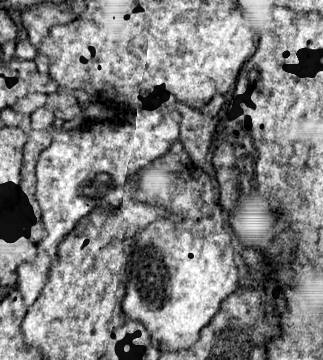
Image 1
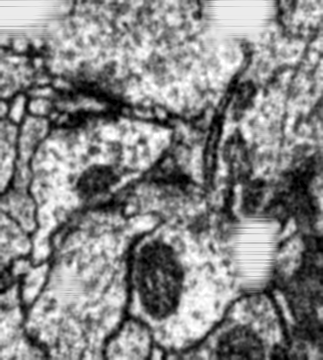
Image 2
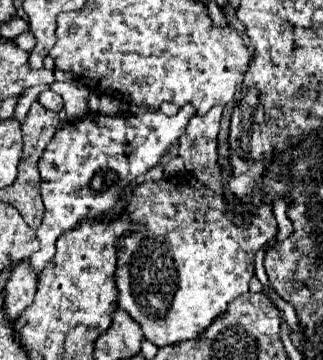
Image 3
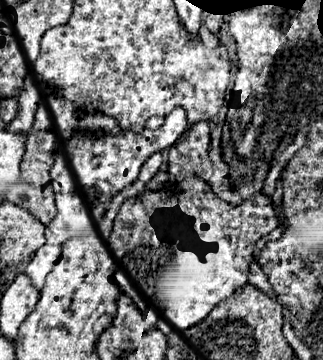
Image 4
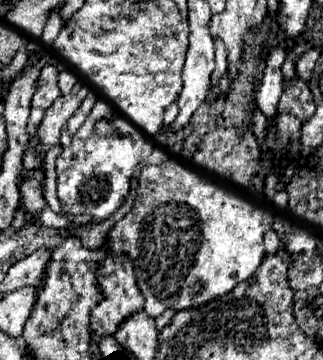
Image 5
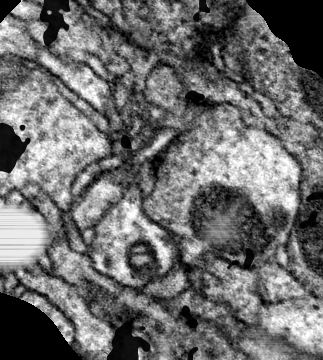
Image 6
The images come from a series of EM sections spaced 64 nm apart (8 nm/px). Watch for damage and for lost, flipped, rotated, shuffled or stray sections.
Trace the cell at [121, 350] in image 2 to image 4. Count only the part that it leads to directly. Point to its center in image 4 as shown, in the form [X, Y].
[130, 332]

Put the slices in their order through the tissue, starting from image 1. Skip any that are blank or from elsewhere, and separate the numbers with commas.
1, 2, 3, 4, 5, 6

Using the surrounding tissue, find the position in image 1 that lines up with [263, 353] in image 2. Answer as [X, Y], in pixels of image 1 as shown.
[257, 346]

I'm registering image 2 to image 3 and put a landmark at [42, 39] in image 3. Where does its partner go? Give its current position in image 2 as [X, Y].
[35, 42]

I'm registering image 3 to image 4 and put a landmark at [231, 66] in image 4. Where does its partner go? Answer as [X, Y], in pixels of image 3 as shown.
[243, 53]

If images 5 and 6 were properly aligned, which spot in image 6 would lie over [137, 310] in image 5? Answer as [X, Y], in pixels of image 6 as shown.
[262, 278]

